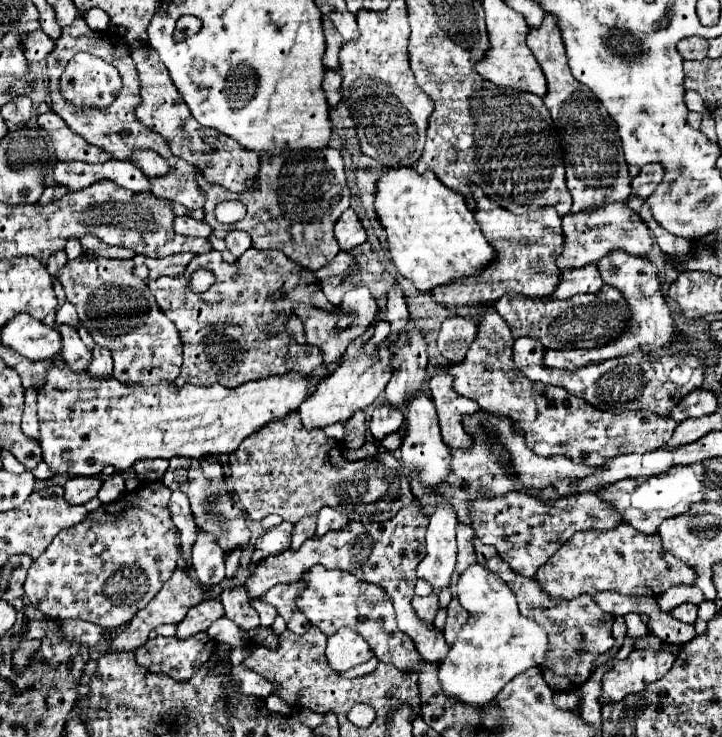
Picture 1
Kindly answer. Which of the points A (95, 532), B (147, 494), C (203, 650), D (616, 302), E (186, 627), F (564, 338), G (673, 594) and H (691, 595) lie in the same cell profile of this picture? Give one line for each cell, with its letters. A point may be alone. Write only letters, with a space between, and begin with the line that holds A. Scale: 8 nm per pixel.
A B
C
D F
E
G H

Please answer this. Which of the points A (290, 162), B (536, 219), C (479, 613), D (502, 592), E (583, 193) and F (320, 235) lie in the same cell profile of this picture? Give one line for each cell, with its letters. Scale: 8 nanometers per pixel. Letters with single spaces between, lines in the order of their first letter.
A F
B
C D
E

